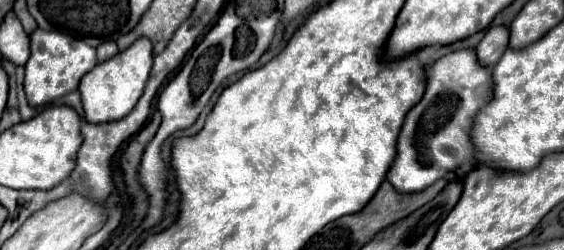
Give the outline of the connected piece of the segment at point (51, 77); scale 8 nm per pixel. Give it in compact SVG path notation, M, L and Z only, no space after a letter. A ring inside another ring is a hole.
M36 29L30 35L30 59L24 65L26 69L24 93L26 93L28 105L30 107L50 105L52 101L76 91L80 79L90 69L94 69L94 65L96 65L96 49L86 45L84 39L62 31L46 33L42 29Z

